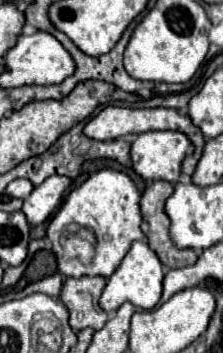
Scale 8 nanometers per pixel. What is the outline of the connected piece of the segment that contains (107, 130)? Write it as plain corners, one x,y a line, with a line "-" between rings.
105,107
97,117
93,117
87,125
85,125
85,135
89,139
97,139
97,141
107,141
107,139
119,139
123,135
129,135
129,133
145,133
145,131
165,131
165,129
173,129
173,131
181,131
185,135
189,135
195,151
193,155
189,155
185,161
183,161
183,167
181,171
191,177
199,159
201,159
201,153
203,153
203,145
205,145
205,139
203,139
203,133
193,125
191,117
189,115
181,115
179,111
175,109
163,109
163,107
157,107
157,109
127,109
127,107

